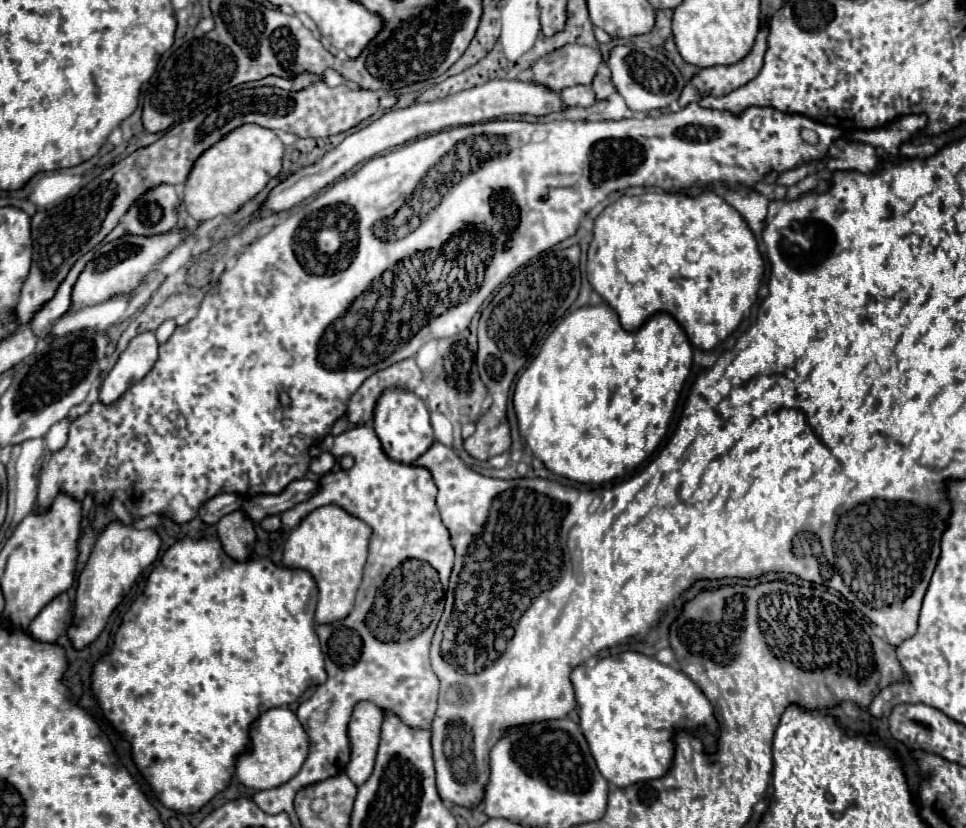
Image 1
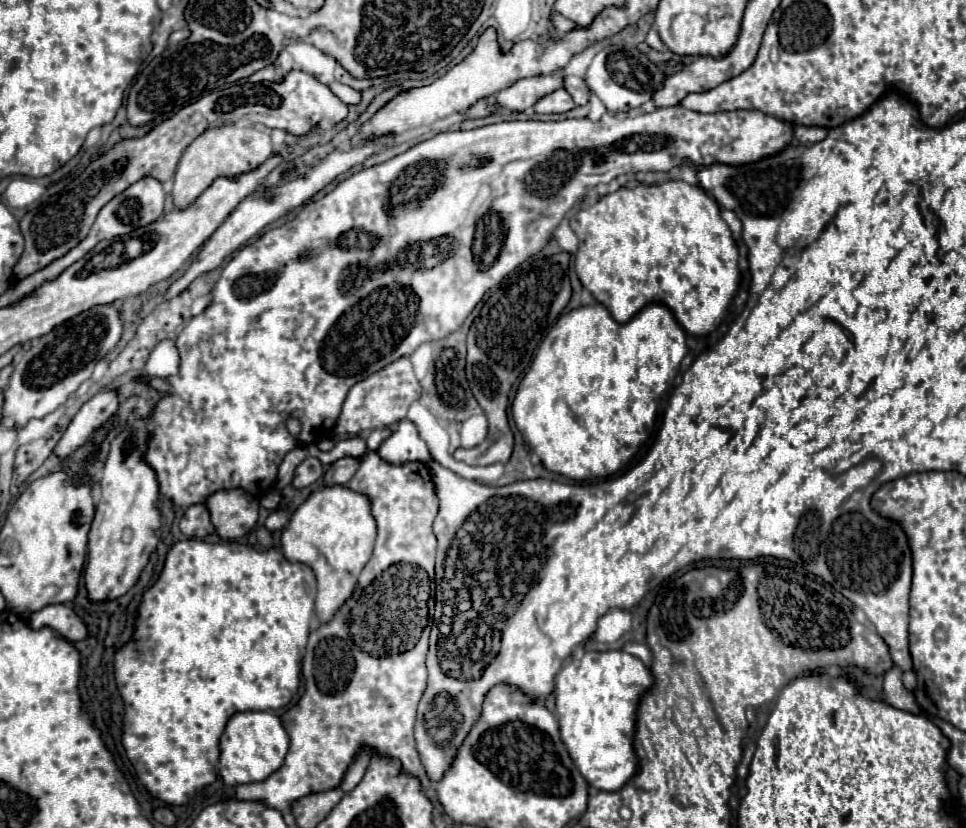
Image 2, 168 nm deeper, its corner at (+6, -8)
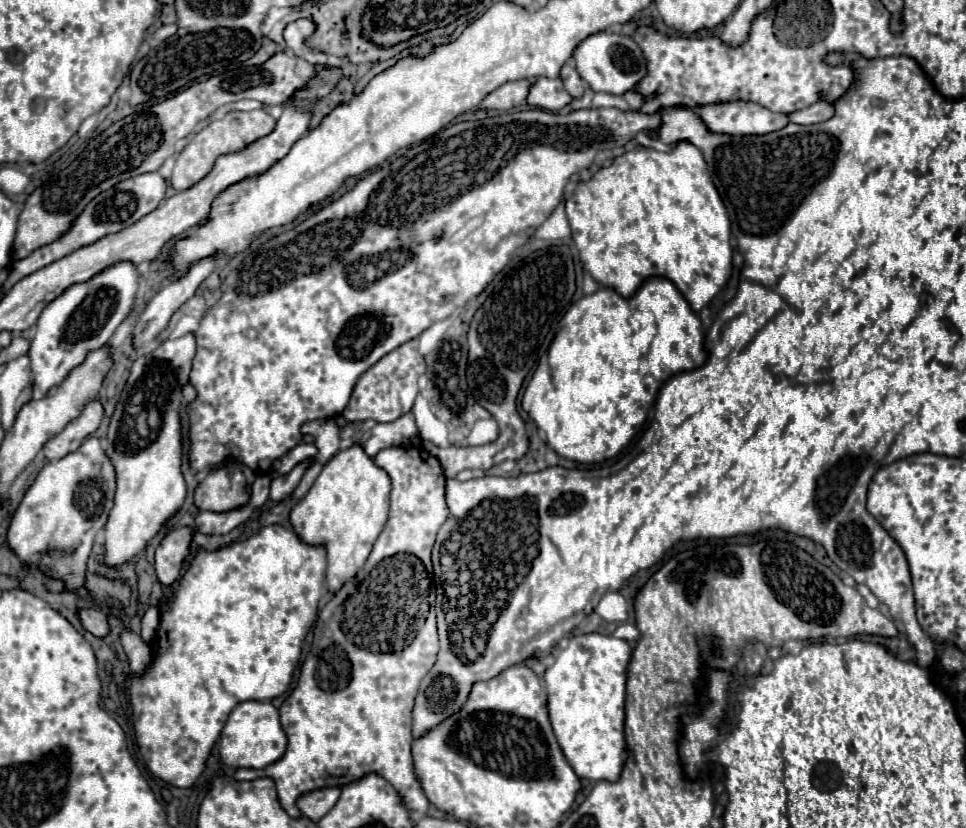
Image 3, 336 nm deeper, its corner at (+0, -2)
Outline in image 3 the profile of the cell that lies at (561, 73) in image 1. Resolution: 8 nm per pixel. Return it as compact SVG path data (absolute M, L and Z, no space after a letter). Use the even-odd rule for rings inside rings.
M517 80L517 82L509 82L499 86L497 90L493 90L479 106L477 110L511 110L515 106L521 106L527 98L527 88L529 88L529 80Z

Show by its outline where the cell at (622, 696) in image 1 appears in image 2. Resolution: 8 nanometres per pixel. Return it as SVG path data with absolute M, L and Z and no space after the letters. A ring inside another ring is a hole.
M623 650L587 652L581 660L567 662L559 678L555 678L561 738L589 786L617 792L639 772L639 758L633 746L637 702L643 690L653 684L651 670Z

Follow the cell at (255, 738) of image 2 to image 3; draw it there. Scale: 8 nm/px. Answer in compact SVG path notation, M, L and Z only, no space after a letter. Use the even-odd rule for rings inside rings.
M241 702L229 714L219 736L219 754L227 766L233 768L265 768L283 756L287 736L279 722L279 712L271 702Z

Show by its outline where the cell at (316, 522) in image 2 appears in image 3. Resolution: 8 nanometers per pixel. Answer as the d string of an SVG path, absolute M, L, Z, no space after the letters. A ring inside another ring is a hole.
M351 444L323 466L311 490L291 510L291 524L299 538L307 544L321 544L327 548L327 588L331 592L337 592L363 568L387 522L389 492L389 474L379 468L359 444Z

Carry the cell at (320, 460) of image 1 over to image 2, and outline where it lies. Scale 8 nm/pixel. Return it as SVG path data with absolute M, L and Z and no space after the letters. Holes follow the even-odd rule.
M307 456L295 470L295 478L293 478L293 486L295 488L305 488L305 486L311 486L315 482L319 482L323 476L323 464L313 458L313 456Z

